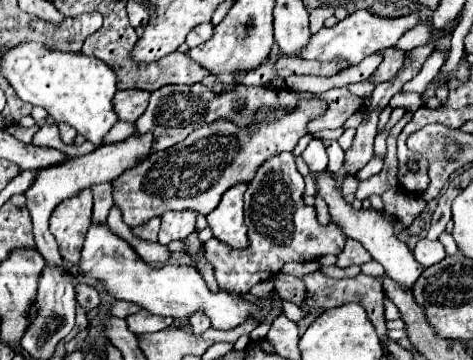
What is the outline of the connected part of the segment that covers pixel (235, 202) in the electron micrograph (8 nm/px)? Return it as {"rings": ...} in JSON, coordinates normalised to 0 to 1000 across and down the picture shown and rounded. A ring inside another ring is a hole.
{"rings":[[[520,508],[482,525],[465,569],[436,603],[452,658],[490,692],[520,692],[520,619],[516,619],[516,531]]]}

